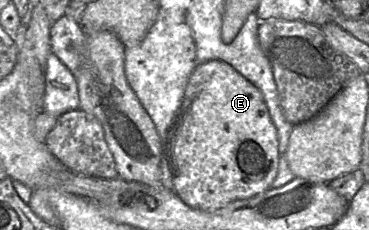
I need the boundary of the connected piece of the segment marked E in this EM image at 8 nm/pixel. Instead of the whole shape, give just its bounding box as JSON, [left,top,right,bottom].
[163,59,280,212]

